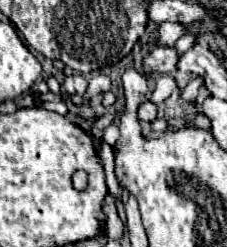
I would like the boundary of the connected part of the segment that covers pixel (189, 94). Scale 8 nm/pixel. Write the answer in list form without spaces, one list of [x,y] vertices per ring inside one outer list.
[[[196,78],[196,80],[192,80],[192,82],[190,82],[190,84],[188,84],[186,88],[182,91],[182,99],[190,104],[194,104],[198,95],[199,88],[201,86],[202,78]]]

